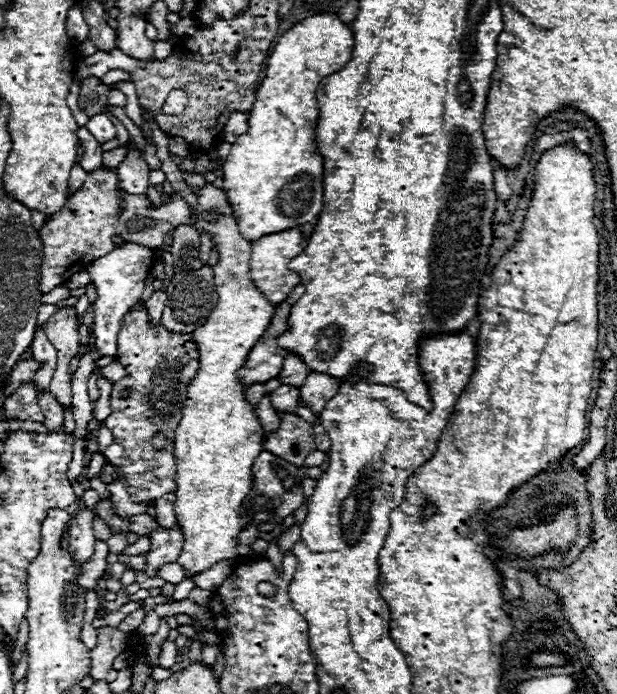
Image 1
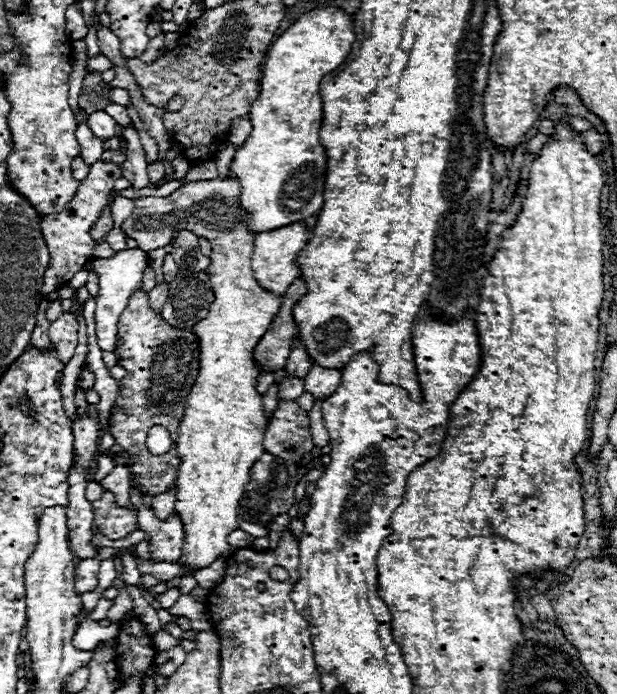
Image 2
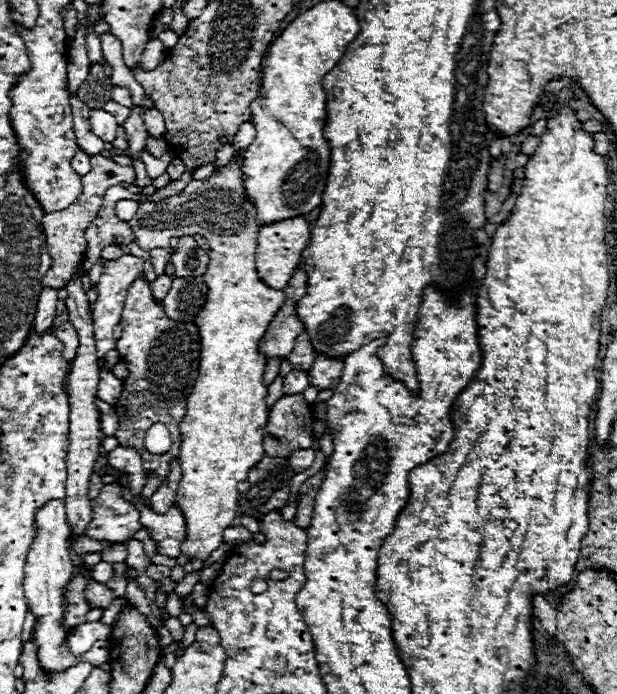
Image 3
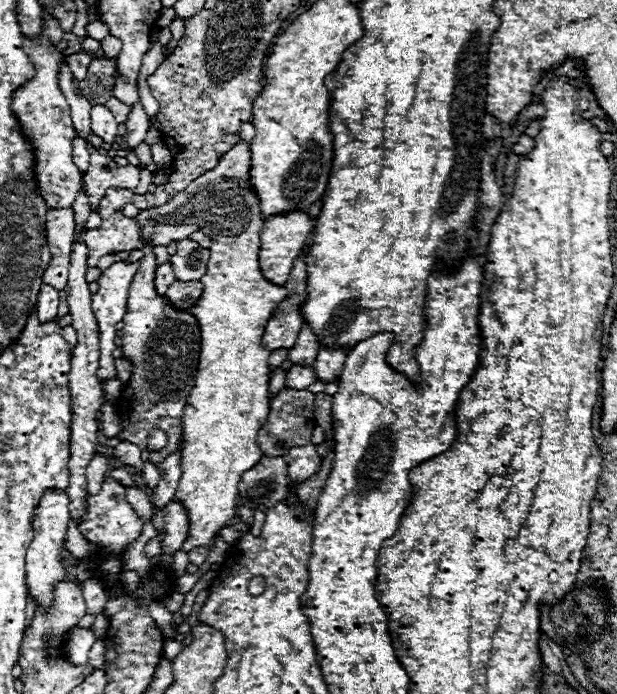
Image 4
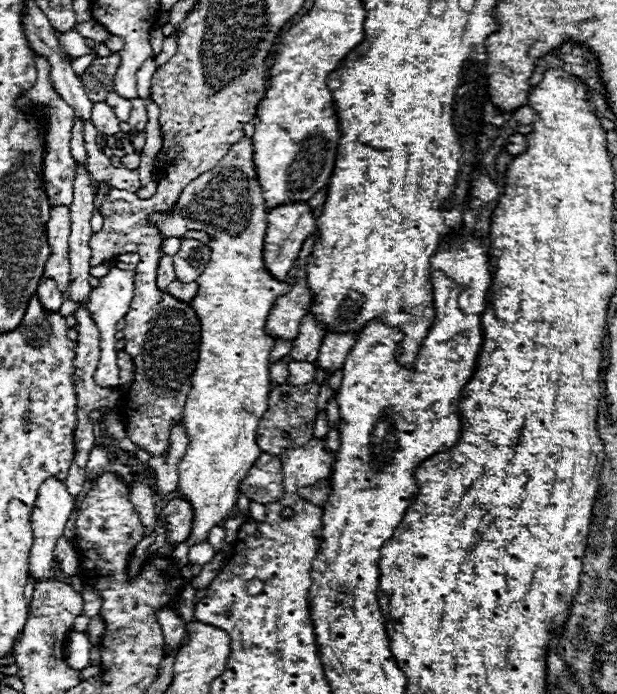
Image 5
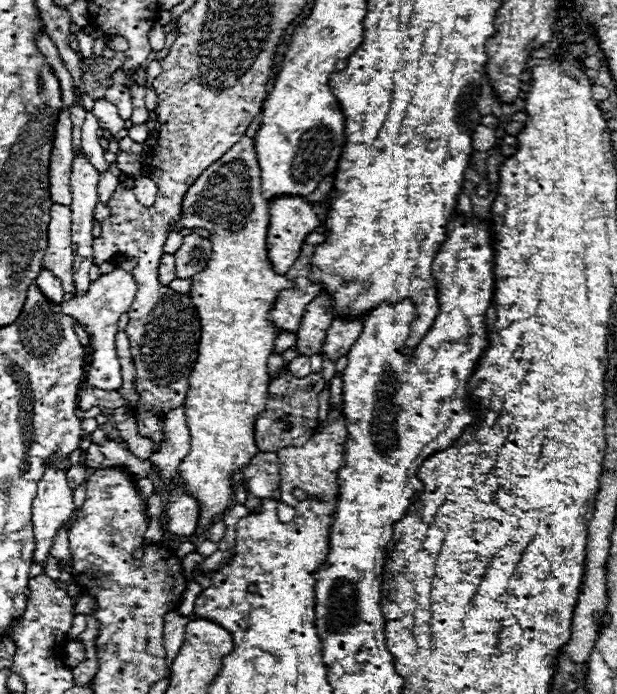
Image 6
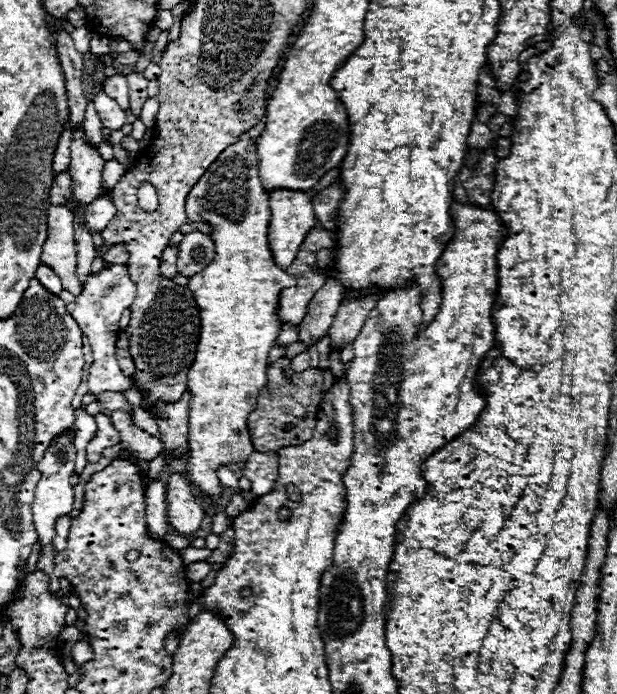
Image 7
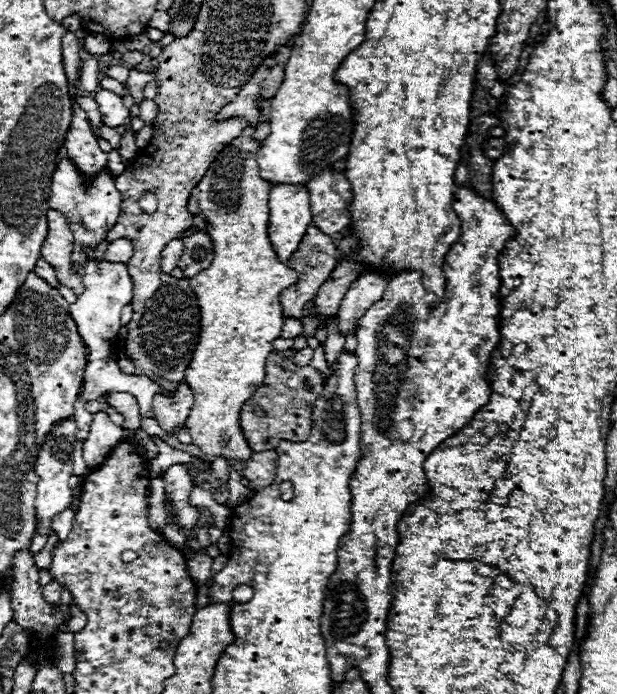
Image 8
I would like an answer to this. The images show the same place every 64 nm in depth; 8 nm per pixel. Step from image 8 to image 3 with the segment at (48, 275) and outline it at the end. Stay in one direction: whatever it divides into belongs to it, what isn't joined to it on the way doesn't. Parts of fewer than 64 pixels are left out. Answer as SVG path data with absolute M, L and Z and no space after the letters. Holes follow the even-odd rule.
M42 288L38 298L38 308L36 308L36 318L34 318L34 326L38 332L44 332L52 326L56 318L56 302L58 302L56 290Z

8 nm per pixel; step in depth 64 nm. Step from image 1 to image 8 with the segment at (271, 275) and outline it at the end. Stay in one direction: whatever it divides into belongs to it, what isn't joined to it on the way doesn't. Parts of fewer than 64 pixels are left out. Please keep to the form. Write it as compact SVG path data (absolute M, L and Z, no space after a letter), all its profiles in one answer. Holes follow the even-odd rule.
M276 184L276 186L271 186L268 206L268 235L271 244L274 244L276 254L280 256L280 260L288 262L290 256L292 256L292 252L298 248L302 236L306 234L306 228L312 224L308 190L306 190L304 184Z

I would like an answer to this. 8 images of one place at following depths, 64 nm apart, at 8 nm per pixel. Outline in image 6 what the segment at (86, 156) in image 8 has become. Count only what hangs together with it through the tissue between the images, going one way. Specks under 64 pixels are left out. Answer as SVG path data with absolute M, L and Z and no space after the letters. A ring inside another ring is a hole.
M78 152L74 156L72 162L72 172L70 172L70 192L72 192L72 248L74 248L74 284L76 284L76 294L84 294L90 286L90 278L88 278L88 270L94 262L94 252L92 252L92 212L94 206L98 202L98 180L100 174L96 172L96 168L90 164L90 160L86 158L84 152Z

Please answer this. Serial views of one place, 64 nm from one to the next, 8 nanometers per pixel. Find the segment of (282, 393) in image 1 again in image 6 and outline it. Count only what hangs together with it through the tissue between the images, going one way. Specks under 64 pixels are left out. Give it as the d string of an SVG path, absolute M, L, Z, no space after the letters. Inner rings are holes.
M296 356L292 362L288 362L288 370L294 374L294 376L306 376L312 372L310 368L310 358L308 356Z

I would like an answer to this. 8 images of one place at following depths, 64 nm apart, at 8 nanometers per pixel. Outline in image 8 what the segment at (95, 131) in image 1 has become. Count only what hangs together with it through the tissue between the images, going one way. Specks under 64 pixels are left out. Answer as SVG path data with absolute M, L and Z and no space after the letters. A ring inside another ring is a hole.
M98 90L94 94L94 100L98 102L98 110L102 114L102 122L110 128L120 126L128 120L128 108L124 106L124 100L108 90Z

